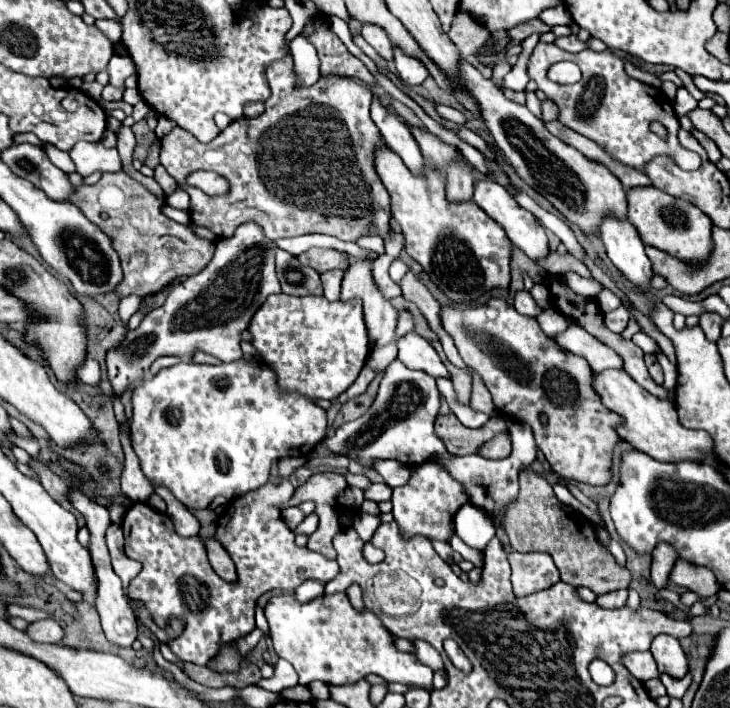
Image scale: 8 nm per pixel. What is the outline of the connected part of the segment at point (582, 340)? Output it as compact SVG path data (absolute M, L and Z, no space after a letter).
M571 325L567 331L555 337L557 343L561 343L567 351L581 355L583 359L589 361L593 371L605 371L605 369L623 369L623 359L611 347L589 335L583 327Z

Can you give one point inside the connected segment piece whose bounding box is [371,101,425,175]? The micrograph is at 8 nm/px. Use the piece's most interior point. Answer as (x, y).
(395, 133)

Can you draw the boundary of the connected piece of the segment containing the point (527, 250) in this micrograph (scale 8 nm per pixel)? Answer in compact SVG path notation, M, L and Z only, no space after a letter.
M491 179L477 181L477 183L475 183L473 201L477 201L477 205L479 205L491 219L495 219L495 221L505 229L505 233L507 233L507 237L511 239L511 243L513 243L515 247L519 247L529 259L539 261L539 259L545 259L545 257L551 253L547 235L545 235L545 227L537 221L537 217L535 217L533 213L529 213L527 209L519 207L517 201L507 193L505 187L497 185L497 183L491 181Z

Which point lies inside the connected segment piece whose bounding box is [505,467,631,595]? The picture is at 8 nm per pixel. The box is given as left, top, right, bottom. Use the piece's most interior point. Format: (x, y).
(537, 521)

